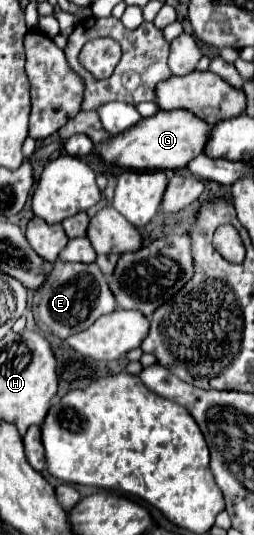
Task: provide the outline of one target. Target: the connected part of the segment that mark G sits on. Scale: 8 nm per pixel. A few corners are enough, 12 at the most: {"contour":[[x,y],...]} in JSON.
{"contour":[[157,111],[95,145],[101,163],[183,169],[205,145],[205,121]]}

